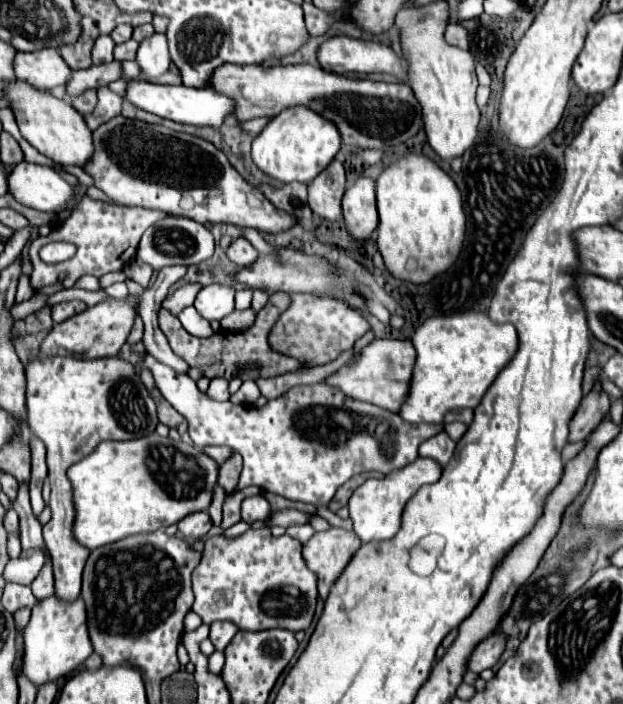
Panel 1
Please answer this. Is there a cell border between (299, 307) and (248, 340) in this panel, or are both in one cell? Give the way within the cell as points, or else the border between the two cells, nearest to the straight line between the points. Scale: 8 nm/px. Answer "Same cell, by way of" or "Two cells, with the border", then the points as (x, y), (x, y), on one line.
Two cells, with the border (290, 294), (289, 306), (286, 311), (279, 315), (277, 322), (273, 325), (268, 336), (268, 342), (273, 351), (296, 359), (299, 362), (298, 370)

